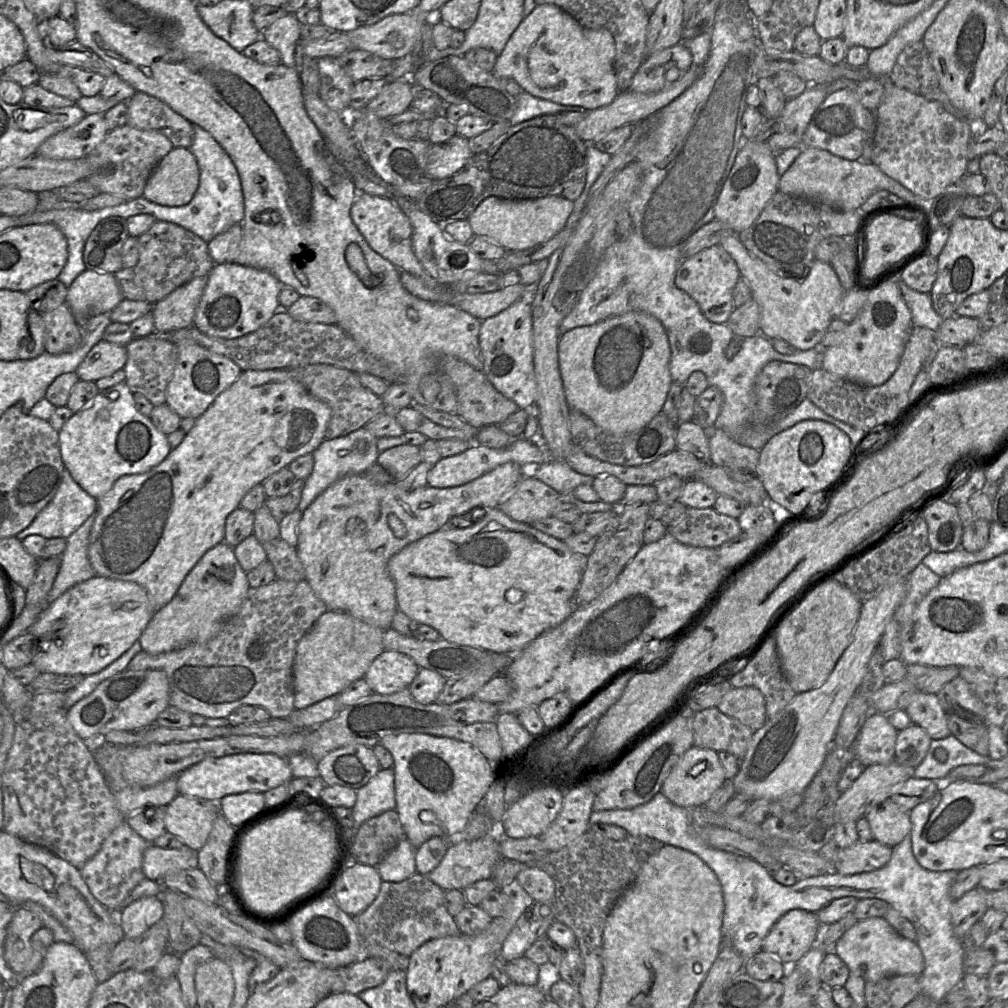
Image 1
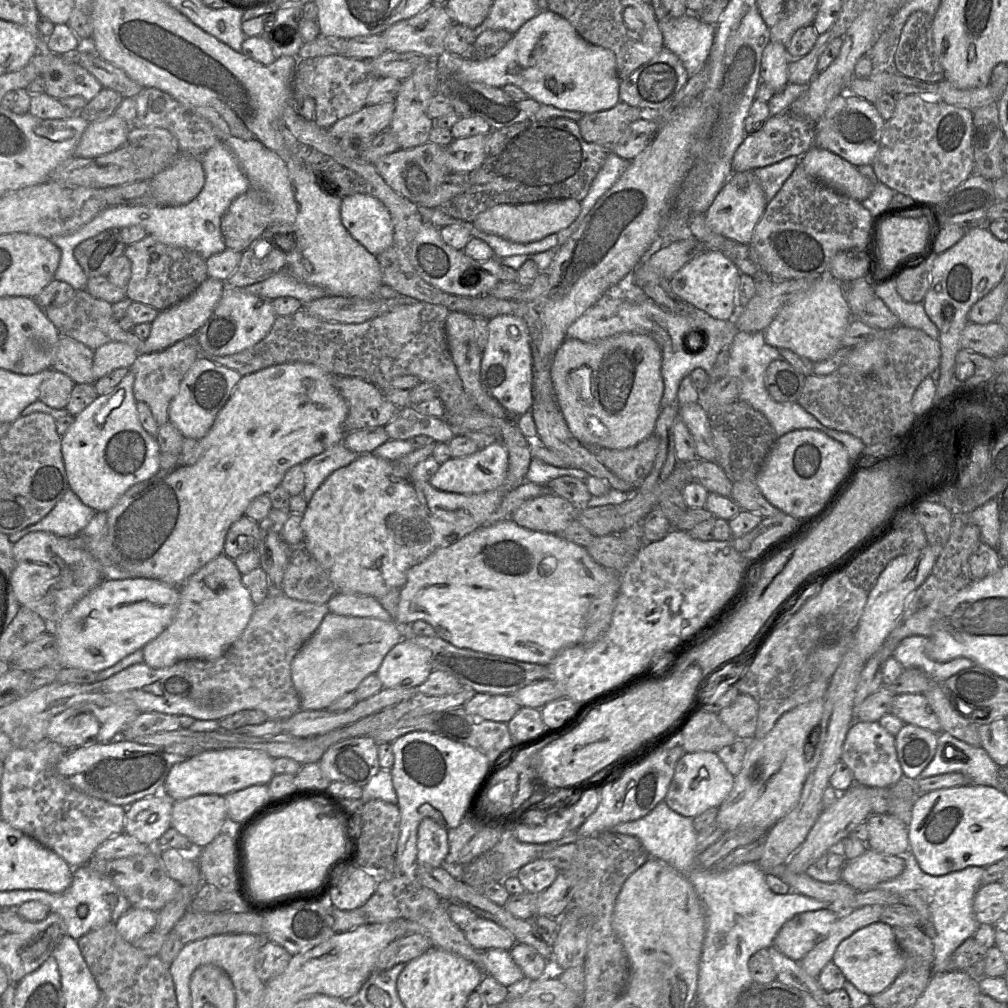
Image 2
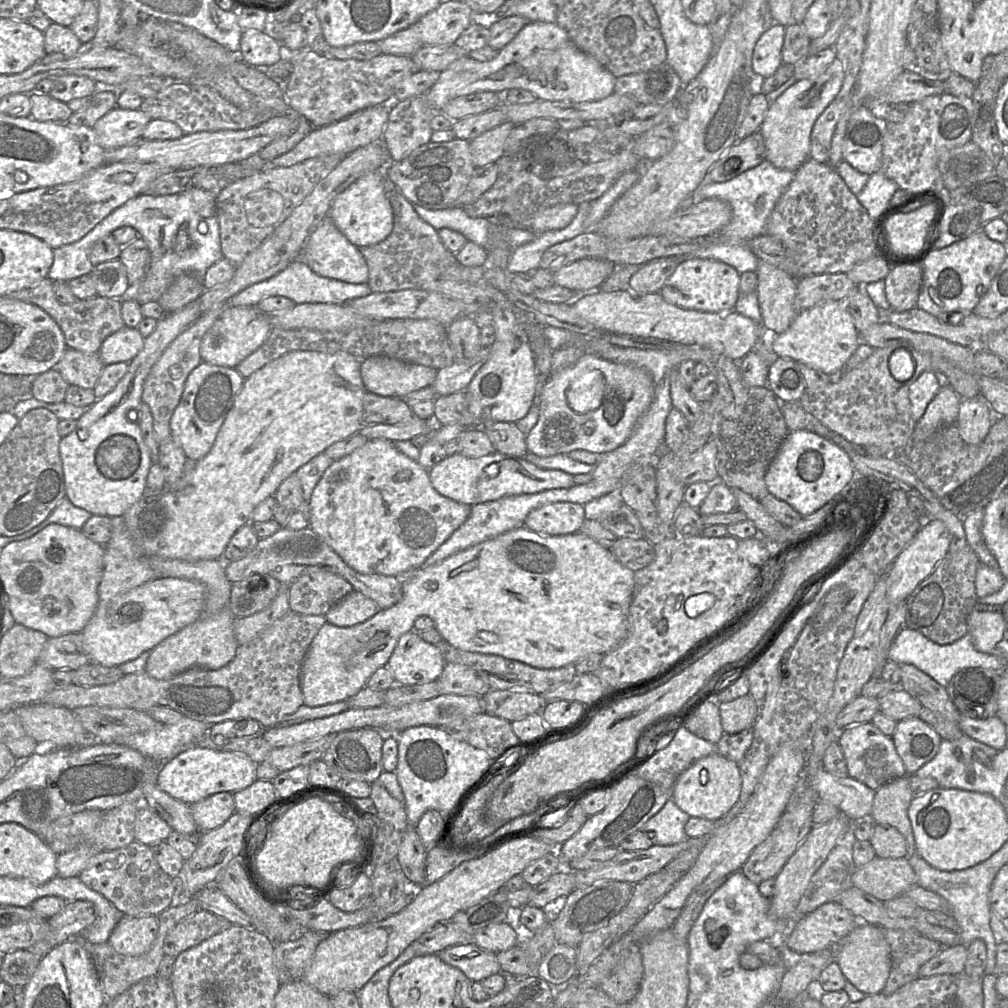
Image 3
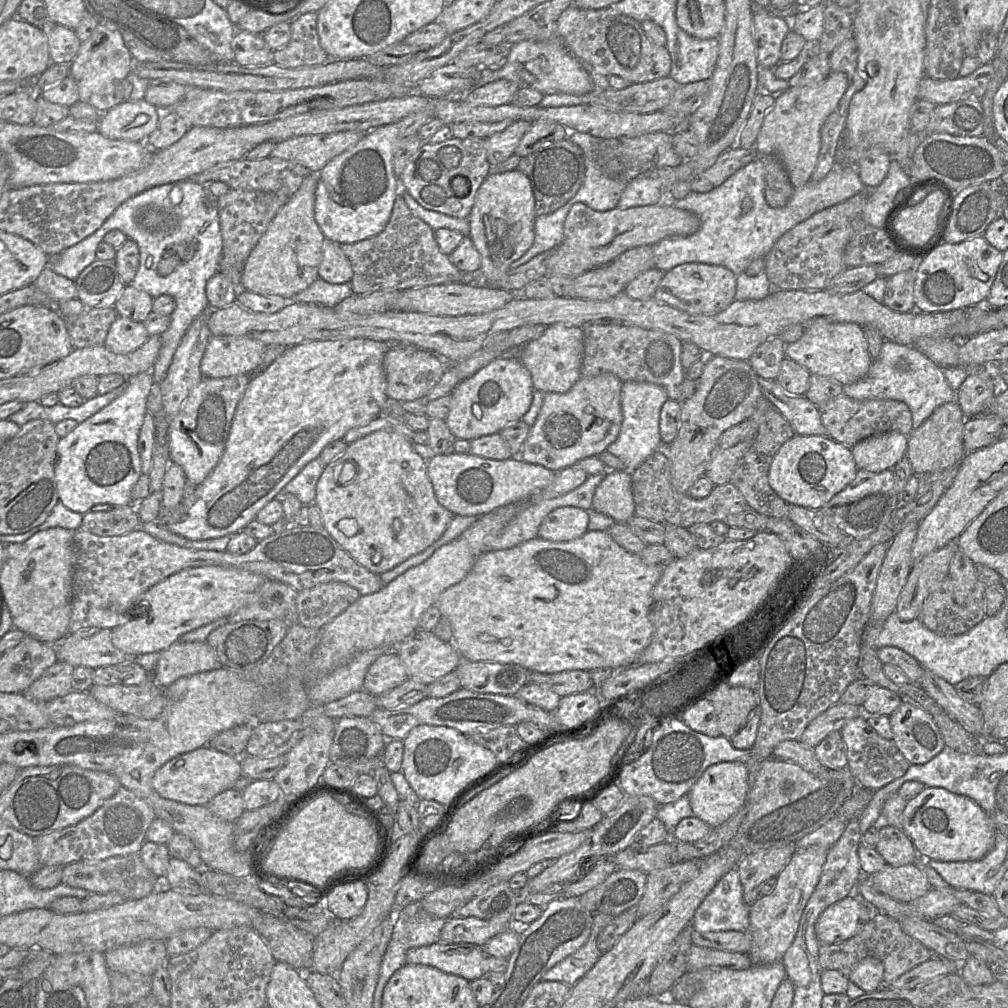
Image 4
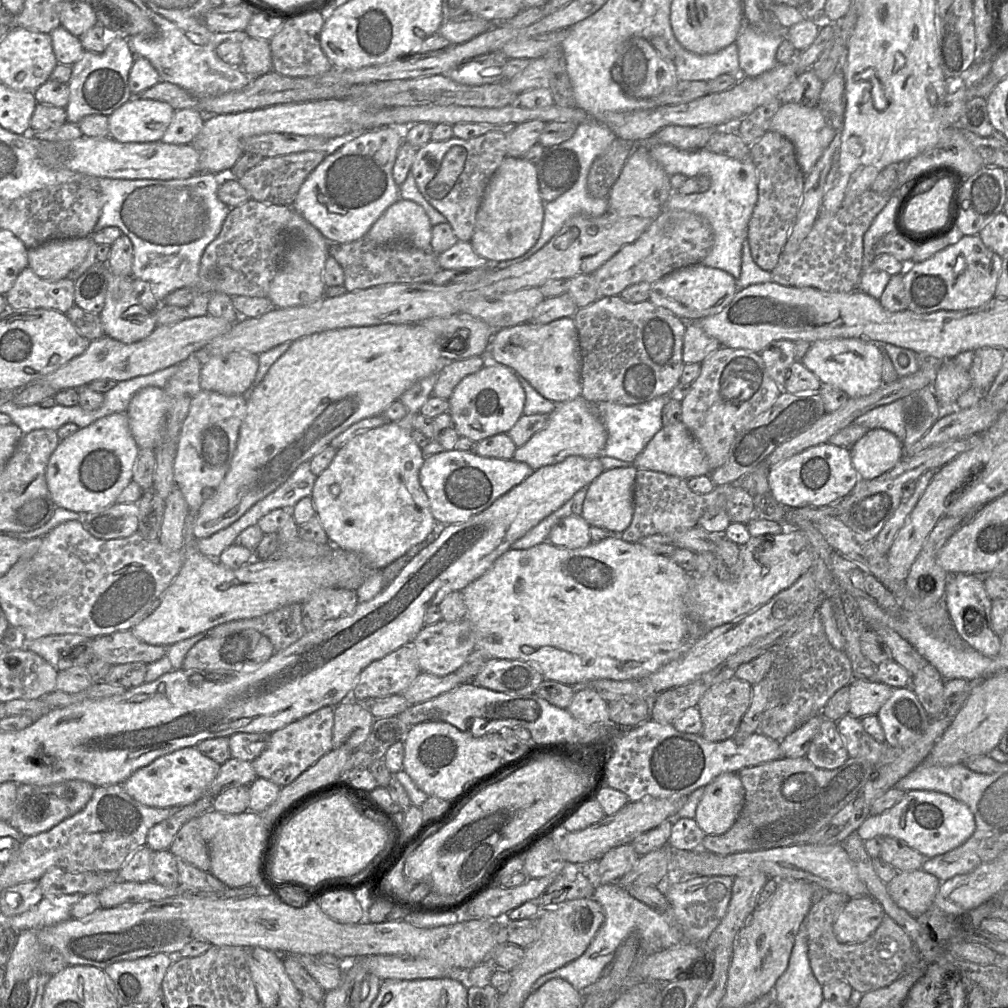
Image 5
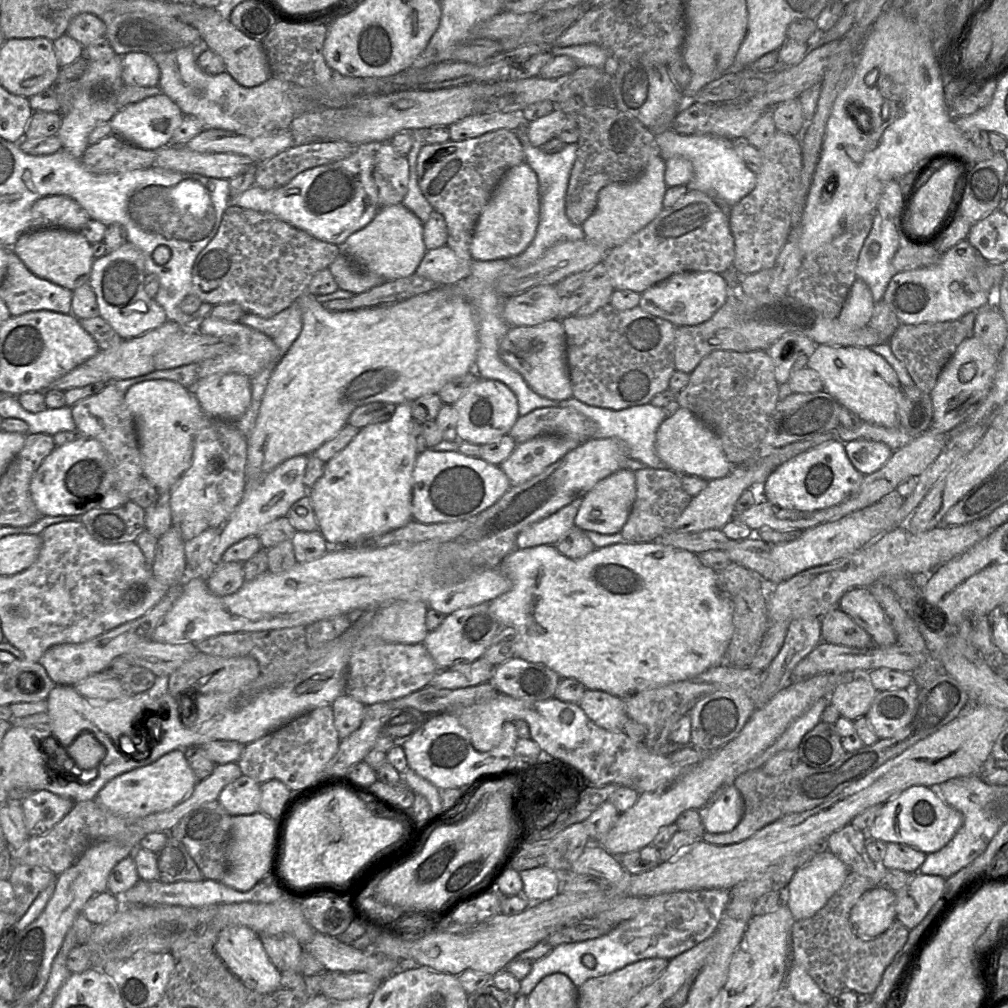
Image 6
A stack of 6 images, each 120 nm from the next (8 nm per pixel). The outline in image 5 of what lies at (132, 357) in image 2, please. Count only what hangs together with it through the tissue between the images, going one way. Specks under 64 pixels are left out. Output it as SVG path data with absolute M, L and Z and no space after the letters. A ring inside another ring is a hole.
M112 274L100 318L105 336L125 344L147 338L159 325L154 312L148 312L135 297L134 277Z

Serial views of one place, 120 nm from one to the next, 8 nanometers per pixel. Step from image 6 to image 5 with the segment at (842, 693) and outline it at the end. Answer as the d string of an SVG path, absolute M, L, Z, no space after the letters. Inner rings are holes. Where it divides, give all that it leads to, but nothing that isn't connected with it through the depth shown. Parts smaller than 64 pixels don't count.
M853 679L848 689L850 699L848 714L859 719L868 715L877 715L894 690L880 682L858 679Z

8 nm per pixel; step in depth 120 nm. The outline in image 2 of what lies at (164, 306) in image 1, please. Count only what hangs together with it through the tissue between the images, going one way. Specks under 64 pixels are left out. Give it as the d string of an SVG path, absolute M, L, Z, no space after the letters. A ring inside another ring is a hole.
M208 277L189 297L160 311L151 323L149 337L144 340L143 352L155 353L173 346L176 342L194 335L205 324L219 303L224 292L225 281Z

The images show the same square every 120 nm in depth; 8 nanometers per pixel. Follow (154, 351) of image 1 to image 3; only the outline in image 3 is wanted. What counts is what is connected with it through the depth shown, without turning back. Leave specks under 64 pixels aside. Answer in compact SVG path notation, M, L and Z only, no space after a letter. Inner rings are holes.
M222 303L222 305L201 315L195 323L179 334L165 349L146 377L143 385L142 401L148 405L152 413L154 439L159 445L171 438L170 420L180 401L186 379L190 372L203 362L200 356L201 341L209 327L224 309L225 305Z

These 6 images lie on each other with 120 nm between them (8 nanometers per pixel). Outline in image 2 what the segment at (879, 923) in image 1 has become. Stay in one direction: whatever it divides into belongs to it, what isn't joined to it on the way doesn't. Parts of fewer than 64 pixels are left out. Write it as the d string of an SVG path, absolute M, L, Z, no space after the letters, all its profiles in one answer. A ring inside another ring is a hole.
M883 922L863 927L842 941L832 961L847 981L869 996L888 989L906 967L906 957L897 943L893 928Z

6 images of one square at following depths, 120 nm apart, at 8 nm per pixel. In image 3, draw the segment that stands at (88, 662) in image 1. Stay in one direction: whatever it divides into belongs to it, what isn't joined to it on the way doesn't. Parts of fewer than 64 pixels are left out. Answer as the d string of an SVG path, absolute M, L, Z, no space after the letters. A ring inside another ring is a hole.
M156 577L114 597L106 607L100 607L80 632L83 650L90 662L107 667L120 666L152 650L167 637L201 618L204 601L205 588L200 582L178 577Z

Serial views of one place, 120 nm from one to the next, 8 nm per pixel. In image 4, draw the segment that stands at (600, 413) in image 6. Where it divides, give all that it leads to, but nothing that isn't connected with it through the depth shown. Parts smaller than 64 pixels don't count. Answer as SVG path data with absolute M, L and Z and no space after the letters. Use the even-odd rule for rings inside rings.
M623 382L621 391L622 424L616 440L611 443L605 452L619 458L624 470L632 473L662 445L660 438L660 411L668 399L665 390L649 382Z

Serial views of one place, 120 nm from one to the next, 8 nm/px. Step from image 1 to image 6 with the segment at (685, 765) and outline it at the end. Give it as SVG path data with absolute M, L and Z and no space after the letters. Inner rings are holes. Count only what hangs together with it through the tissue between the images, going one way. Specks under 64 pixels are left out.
M728 784L720 788L711 802L698 811L705 832L730 832L742 819L744 801L734 784Z

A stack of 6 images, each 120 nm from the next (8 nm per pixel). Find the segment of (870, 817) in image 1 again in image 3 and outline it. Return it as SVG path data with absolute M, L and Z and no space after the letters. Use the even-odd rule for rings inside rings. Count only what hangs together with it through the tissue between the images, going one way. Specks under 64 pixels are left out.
M873 824L869 842L877 857L898 859L907 855L905 838L891 825Z

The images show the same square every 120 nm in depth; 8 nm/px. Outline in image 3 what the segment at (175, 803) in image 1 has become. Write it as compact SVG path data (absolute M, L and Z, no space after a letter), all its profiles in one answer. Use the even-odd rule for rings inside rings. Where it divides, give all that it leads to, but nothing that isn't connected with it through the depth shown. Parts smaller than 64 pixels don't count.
M220 792L191 804L198 831L211 831L226 822L235 812L234 796L231 792Z

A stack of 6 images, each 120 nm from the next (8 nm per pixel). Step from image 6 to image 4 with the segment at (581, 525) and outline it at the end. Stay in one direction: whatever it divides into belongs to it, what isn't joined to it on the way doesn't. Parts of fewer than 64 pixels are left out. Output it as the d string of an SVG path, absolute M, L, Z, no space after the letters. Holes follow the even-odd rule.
M608 452L597 457L608 471L595 490L592 508L610 516L616 523L625 524L634 515L631 473L623 471L622 461Z

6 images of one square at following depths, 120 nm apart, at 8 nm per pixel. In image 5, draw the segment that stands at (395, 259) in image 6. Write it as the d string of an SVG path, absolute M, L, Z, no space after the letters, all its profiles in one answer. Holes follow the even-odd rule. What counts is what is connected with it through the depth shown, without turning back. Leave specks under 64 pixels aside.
M399 198L373 223L364 237L378 244L407 241L418 249L432 251L432 227L420 205Z

